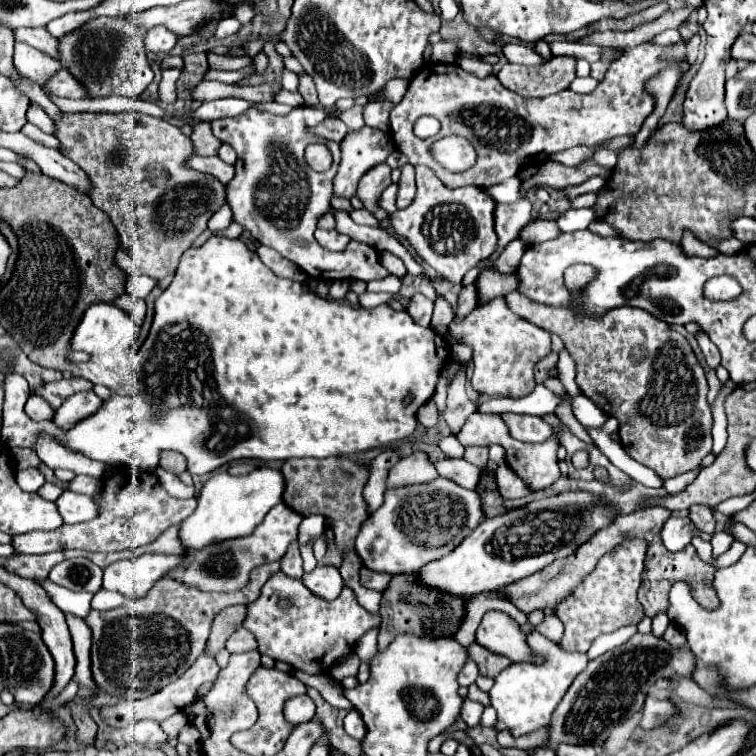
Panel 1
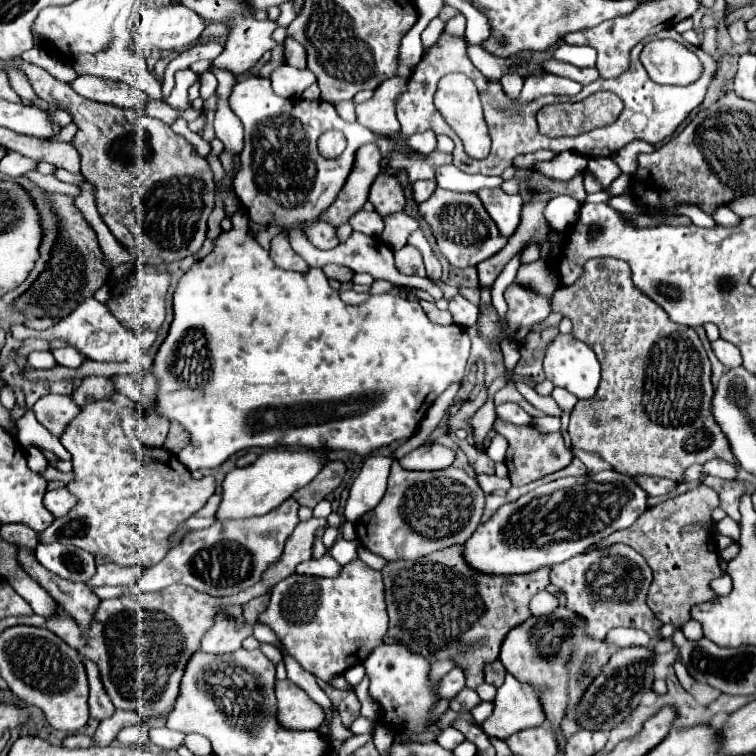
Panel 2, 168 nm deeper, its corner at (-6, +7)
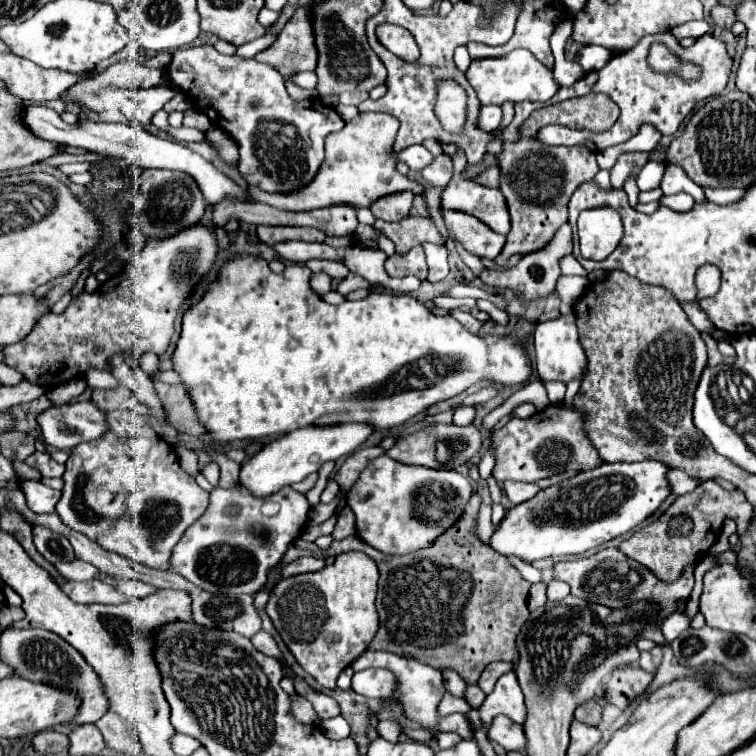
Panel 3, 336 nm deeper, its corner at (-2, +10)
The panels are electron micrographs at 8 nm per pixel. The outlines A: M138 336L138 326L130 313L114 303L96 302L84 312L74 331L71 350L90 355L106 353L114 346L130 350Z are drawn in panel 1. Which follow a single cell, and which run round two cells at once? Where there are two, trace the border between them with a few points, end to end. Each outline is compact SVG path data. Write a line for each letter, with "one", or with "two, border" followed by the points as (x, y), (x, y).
A: one

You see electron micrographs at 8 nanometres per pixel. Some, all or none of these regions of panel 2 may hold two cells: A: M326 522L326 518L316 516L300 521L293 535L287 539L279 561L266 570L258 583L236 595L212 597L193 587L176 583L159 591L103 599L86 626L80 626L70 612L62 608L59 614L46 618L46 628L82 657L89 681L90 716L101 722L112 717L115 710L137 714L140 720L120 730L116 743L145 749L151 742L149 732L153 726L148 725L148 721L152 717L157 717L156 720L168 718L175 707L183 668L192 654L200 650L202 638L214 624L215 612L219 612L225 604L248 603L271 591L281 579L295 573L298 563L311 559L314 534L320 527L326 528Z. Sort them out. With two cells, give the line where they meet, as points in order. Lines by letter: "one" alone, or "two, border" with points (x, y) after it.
A: two, border (82, 657), (90, 660), (97, 667), (101, 685), (115, 709)

